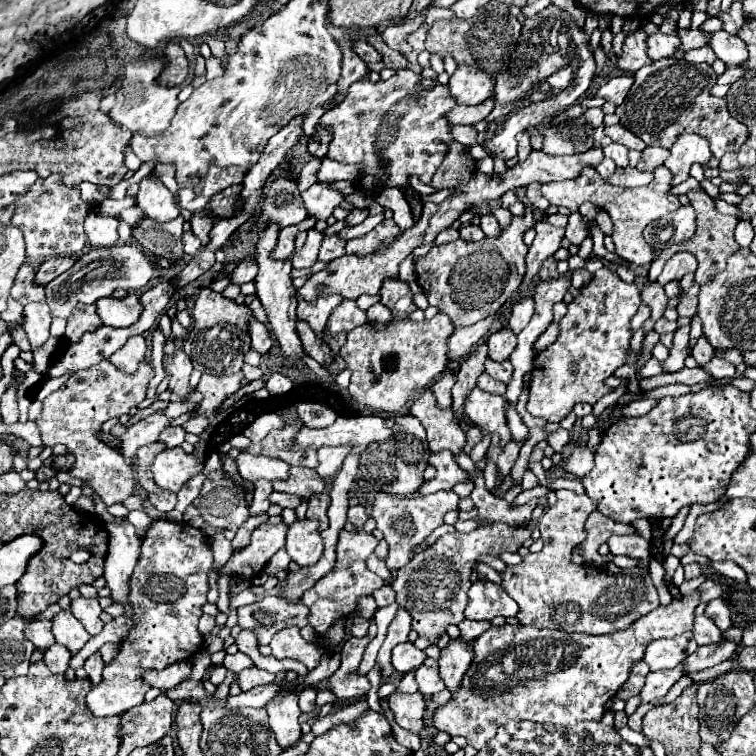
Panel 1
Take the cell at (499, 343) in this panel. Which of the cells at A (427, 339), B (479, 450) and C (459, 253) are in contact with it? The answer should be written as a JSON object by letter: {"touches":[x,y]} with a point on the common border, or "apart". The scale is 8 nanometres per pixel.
{"A":"apart","B":"apart","C":"apart"}

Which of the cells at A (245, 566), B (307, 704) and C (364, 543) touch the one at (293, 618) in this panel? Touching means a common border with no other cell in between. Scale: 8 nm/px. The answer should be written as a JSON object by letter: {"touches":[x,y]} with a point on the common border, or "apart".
{"A":"apart","B":"apart","C":{"touches":[308,610]}}

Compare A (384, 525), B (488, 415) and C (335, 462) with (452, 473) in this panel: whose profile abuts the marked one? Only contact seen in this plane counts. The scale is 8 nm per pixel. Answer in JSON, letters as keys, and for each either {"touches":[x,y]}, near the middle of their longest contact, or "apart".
{"A":{"touches":[435,491]},"B":"apart","C":"apart"}

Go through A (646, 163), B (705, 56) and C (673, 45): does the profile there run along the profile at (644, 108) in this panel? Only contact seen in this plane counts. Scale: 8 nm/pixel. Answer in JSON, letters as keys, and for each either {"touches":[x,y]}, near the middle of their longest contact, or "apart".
{"A":{"touches":[657,146]},"B":{"touches":[695,63]},"C":{"touches":[667,57]}}

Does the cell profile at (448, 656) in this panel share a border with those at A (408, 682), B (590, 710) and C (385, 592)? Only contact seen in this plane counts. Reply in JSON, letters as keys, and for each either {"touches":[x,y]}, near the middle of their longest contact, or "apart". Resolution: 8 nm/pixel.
{"A":"apart","B":{"touches":[466,671]},"C":"apart"}

